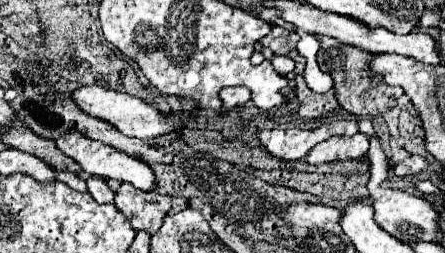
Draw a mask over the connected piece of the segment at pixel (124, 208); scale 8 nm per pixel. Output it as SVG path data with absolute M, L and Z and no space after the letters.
M122 183L116 193L116 207L126 215L134 231L146 231L148 235L162 227L162 219L170 211L170 201L170 195L138 191L126 183Z

